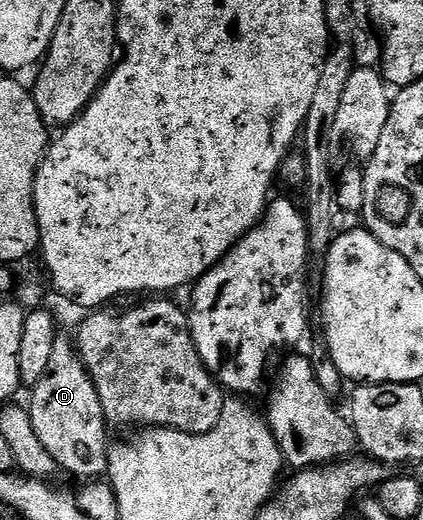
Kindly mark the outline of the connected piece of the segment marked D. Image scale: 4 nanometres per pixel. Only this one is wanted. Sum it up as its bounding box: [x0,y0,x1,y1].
[29,336,109,479]

